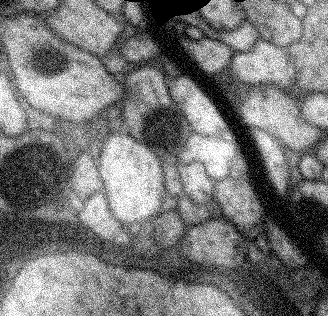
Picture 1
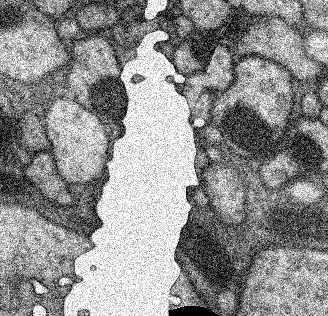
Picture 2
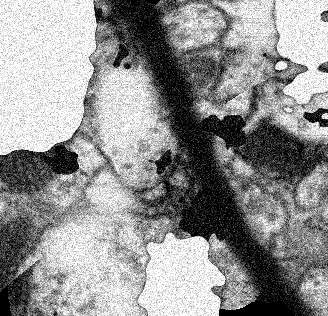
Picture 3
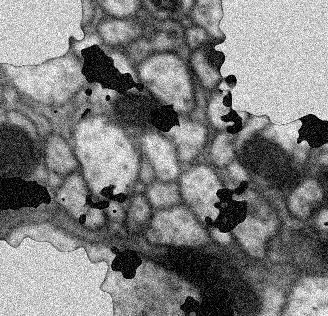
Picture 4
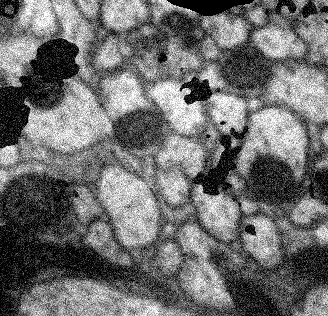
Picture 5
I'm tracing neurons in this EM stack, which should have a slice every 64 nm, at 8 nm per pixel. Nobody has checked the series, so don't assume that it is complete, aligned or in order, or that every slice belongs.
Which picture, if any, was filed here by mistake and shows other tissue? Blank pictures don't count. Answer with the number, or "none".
none

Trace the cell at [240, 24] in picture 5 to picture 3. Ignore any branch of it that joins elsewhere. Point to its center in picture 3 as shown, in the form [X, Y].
[201, 26]

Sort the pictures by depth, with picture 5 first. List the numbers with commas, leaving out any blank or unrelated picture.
5, 1, 2, 4, 3

